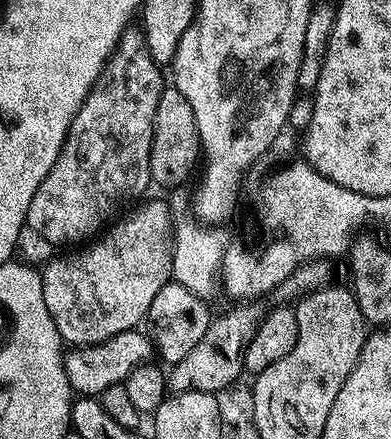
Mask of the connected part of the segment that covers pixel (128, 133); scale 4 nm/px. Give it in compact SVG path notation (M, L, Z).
M137 26L126 28L117 51L101 73L97 85L89 92L79 114L73 119L69 137L61 147L55 166L49 171L47 178L39 182L39 190L35 190L35 198L31 198L31 206L27 210L28 227L43 234L47 242L54 246L77 246L82 242L92 241L110 221L120 217L123 210L134 202L140 201L146 195L144 192L151 188L149 163L155 106L159 106L159 94L167 86L166 77L164 80L161 72L162 67L151 58L145 44L144 31Z

